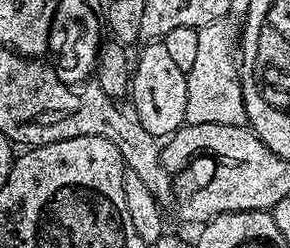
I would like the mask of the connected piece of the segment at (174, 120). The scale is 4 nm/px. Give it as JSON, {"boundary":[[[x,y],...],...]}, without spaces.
{"boundary":[[[150,41],[145,44],[146,48],[139,53],[138,59],[136,55],[136,62],[132,67],[132,78],[130,81],[130,90],[128,92],[129,98],[132,100],[134,98],[134,107],[132,106],[132,114],[135,119],[140,121],[140,125],[144,125],[144,129],[148,129],[148,133],[157,135],[159,137],[169,137],[174,134],[174,132],[179,131],[180,128],[186,123],[186,110],[188,109],[188,81],[186,80],[186,72],[180,69],[180,65],[176,65],[176,61],[170,54],[168,54],[168,49],[166,48],[165,42],[162,41]]]}

